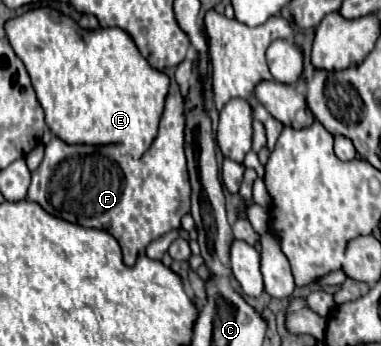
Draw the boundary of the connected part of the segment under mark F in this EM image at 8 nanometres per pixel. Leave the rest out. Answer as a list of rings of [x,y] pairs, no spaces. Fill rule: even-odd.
[[[168,95],[160,131],[150,145],[150,149],[140,159],[130,159],[130,155],[124,155],[118,145],[70,145],[64,143],[58,137],[52,137],[52,141],[46,145],[44,161],[40,167],[32,173],[32,183],[28,189],[30,201],[40,203],[50,215],[66,219],[70,223],[78,223],[82,227],[92,229],[104,229],[108,231],[122,247],[124,263],[134,265],[138,255],[144,253],[144,249],[154,241],[166,235],[172,229],[180,227],[180,219],[190,213],[190,179],[186,169],[186,155],[184,155],[184,127],[186,127],[186,115],[184,115],[184,99],[182,95]]]

